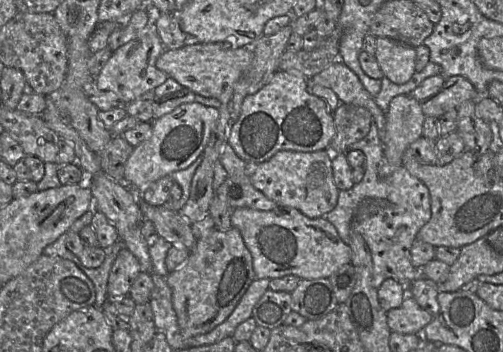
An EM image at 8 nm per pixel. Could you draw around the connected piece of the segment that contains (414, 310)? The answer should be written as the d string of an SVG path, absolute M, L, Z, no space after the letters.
M408 293L400 307L391 309L386 313L387 324L391 332L419 336L421 336L424 327L434 318L431 313L419 306Z

